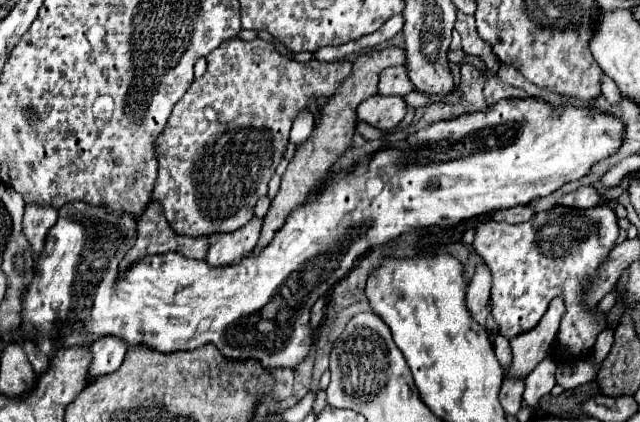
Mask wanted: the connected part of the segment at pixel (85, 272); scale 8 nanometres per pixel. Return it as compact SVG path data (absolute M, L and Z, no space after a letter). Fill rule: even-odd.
M501 99L499 103L491 105L485 111L477 111L477 113L465 113L457 119L451 121L439 121L433 123L425 129L419 129L417 133L409 135L405 141L393 145L393 147L385 147L381 151L377 151L369 161L361 163L353 173L339 173L337 177L333 177L333 181L329 181L329 185L325 185L325 189L321 189L321 193L317 197L311 197L305 205L301 205L299 209L295 209L285 225L281 227L281 231L277 231L275 239L259 253L249 253L241 263L231 265L231 267L221 267L221 269L209 269L205 261L197 261L197 259L187 259L181 257L177 253L165 253L165 255L153 255L153 257L143 257L141 261L133 263L125 275L117 275L117 267L123 259L123 255L131 249L133 241L135 241L135 217L113 217L113 213L105 213L105 209L93 209L91 205L85 205L83 201L73 201L73 205L65 205L65 209L59 209L59 219L57 223L49 229L47 233L47 241L45 241L45 249L39 257L39 265L37 265L37 275L33 277L33 283L29 285L29 291L23 299L23 325L21 325L21 335L25 337L35 337L39 343L39 349L43 349L43 353L51 359L55 349L61 347L69 347L69 345L83 345L83 343L91 343L97 341L97 337L105 337L105 335L117 335L121 339L125 339L129 345L137 345L137 343L145 343L151 349L157 349L161 353L173 353L173 351L191 351L197 349L201 345L213 343L225 357L229 359L257 359L261 361L267 369L295 369L309 353L311 345L313 345L313 337L315 333L309 327L309 311L315 305L315 301L319 297L325 297L329 293L329 289L343 279L357 257L361 257L369 247L373 245L381 245L387 243L391 239L395 239L397 235L413 229L413 227L431 227L431 225L455 225L463 219L471 219L477 215L485 215L491 213L495 209L505 209L505 207L515 207L515 205L527 205L531 201L535 201L537 197L549 195L555 189L559 189L561 185L575 181L579 177L583 177L593 163L609 157L611 153L615 153L621 145L621 135L623 135L623 123L611 115L599 113L597 109L581 109L581 107L573 107L573 105L561 105L561 107L553 107L541 99ZM371 177L379 177L383 181L383 189L377 197L369 197L367 195L367 181Z

